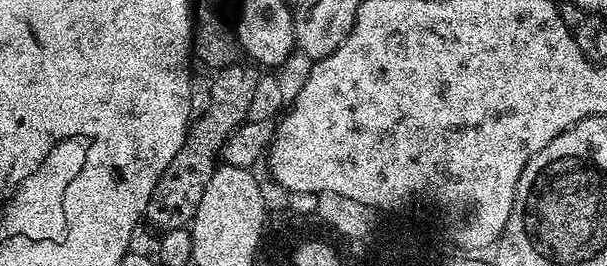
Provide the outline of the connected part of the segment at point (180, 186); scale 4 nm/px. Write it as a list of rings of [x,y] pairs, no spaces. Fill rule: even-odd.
[[[239,61],[217,70],[211,76],[213,79],[212,88],[208,91],[208,108],[201,113],[196,124],[193,122],[189,126],[186,141],[182,149],[178,149],[178,157],[174,157],[174,161],[166,165],[166,173],[158,177],[158,185],[154,185],[154,193],[150,193],[150,201],[144,210],[146,223],[157,227],[157,232],[182,229],[191,224],[198,209],[198,201],[202,201],[202,192],[206,190],[210,177],[214,177],[224,150],[224,142],[248,119],[250,101],[254,101],[254,89],[258,89],[262,75],[255,66],[243,65]]]

